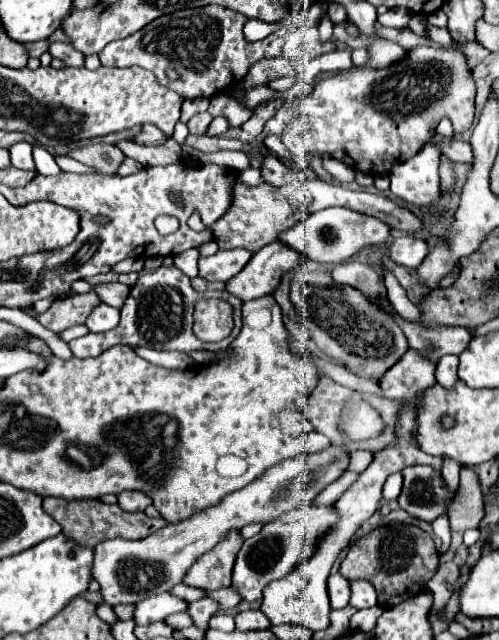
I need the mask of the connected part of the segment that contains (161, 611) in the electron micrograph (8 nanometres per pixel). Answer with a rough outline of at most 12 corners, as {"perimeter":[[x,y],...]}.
{"perimeter":[[163,592],[137,604],[135,622],[151,624],[189,604]]}

